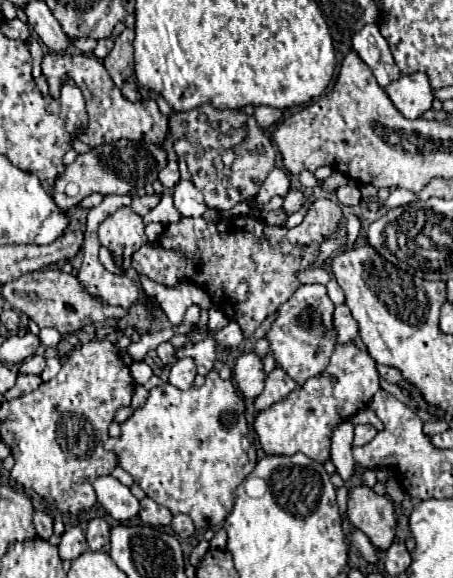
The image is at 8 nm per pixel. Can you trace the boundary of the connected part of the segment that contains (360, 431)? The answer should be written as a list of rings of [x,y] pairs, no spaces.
[[[369,424],[355,426],[355,440],[353,440],[353,444],[367,444],[367,442],[371,442],[371,438],[375,434],[377,434],[377,430],[373,426],[369,426]]]

